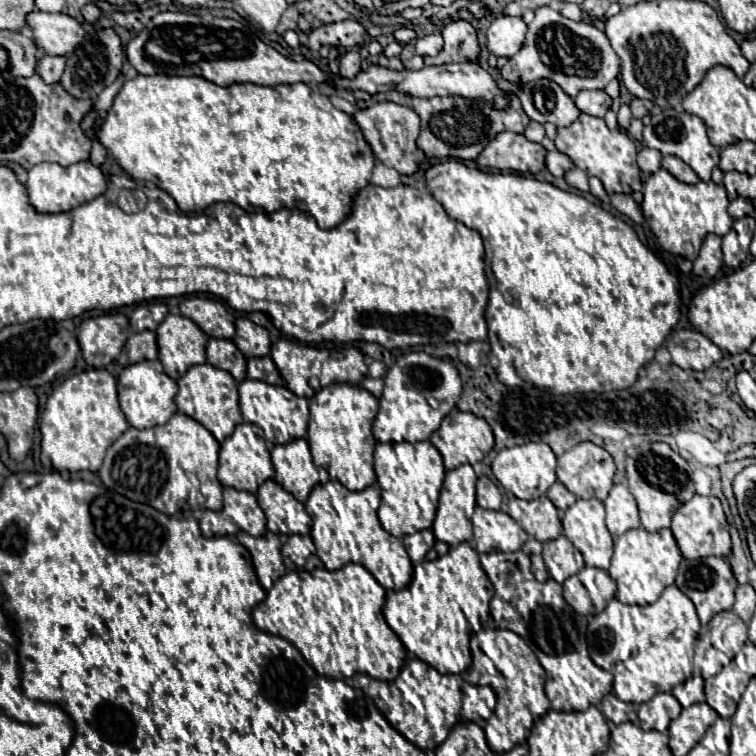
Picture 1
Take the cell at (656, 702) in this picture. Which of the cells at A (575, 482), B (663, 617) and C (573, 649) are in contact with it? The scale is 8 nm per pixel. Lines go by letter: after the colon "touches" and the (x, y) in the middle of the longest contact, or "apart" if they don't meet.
A: apart
B: touches (653, 696)
C: apart

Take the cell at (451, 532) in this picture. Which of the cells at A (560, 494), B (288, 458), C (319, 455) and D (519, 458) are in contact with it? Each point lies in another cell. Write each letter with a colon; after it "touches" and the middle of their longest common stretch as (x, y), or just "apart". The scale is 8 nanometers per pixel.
A: apart
B: apart
C: apart
D: apart

